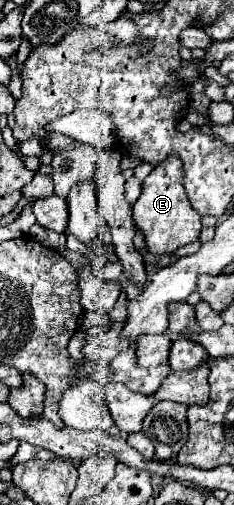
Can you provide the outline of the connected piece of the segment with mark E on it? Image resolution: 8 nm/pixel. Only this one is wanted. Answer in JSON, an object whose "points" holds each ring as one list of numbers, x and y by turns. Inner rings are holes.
{"points":[[168,156,158,168,154,168,142,182,142,194,132,206,132,218,136,228,144,234,146,248,152,254,172,254,180,246,198,240,202,224,198,212,192,210,190,200,182,186,182,162,178,156]]}

